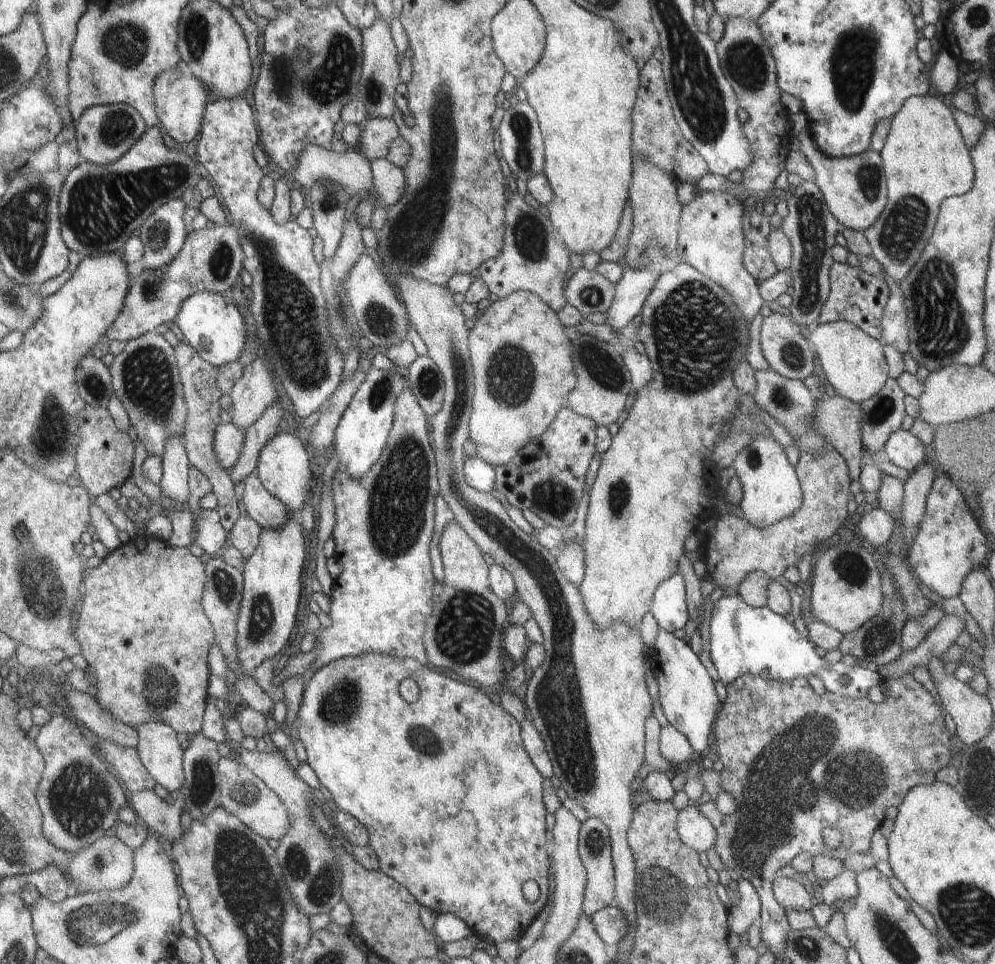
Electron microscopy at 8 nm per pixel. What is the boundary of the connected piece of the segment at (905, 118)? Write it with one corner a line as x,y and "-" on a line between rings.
933,92
903,102
900,112
891,116
891,127
879,153
887,182
887,203
878,220
863,233
884,274
899,283
920,260
934,232
940,203
973,187
974,166
951,107

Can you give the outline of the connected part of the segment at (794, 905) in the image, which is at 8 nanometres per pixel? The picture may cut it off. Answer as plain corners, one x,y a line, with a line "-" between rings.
777,874
770,891
784,910
809,913
812,910
811,896
798,878
789,879

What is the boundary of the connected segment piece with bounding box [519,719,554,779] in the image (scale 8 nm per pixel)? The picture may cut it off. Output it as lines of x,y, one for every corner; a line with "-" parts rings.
528,719
522,720
519,724
523,745
532,764
538,769
543,778
552,778
554,776
553,766
540,733

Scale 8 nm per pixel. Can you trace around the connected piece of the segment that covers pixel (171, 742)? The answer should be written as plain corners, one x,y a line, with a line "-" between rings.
152,720
135,729
139,738
136,750
144,768
169,793
179,790
185,776
177,732
166,723

